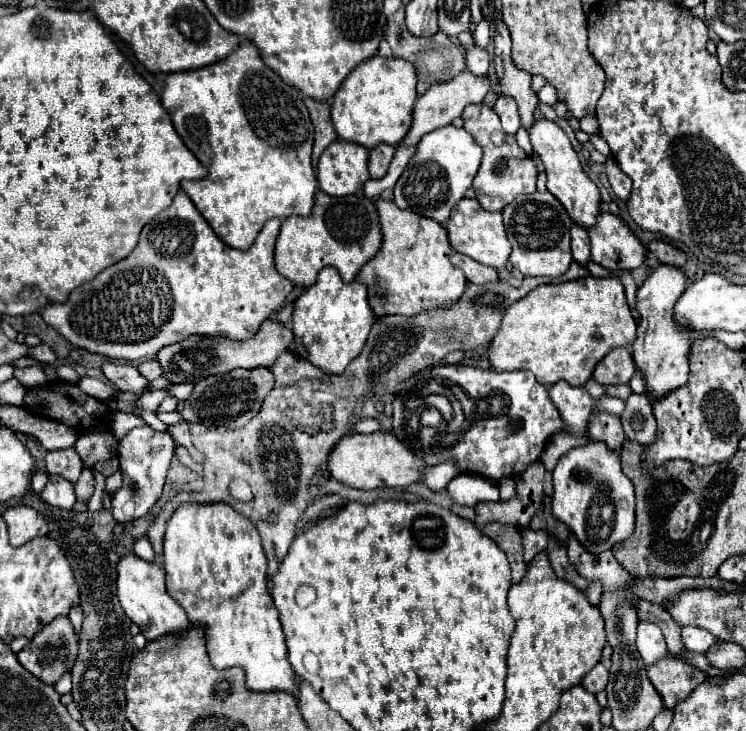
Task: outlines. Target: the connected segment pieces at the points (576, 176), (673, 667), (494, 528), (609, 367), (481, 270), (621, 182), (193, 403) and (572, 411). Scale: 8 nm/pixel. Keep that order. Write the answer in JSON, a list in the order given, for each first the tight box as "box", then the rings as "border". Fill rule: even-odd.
[{"box":[528,117,600,227],"border":[[[542,117],[536,119],[534,125],[528,129],[530,133],[530,141],[534,147],[534,153],[538,153],[538,157],[542,159],[544,167],[546,167],[546,187],[552,195],[556,195],[556,199],[564,205],[564,209],[568,211],[568,215],[572,217],[574,223],[584,225],[584,227],[592,227],[596,223],[596,215],[598,215],[598,205],[600,205],[600,191],[598,187],[590,181],[590,177],[584,173],[578,155],[572,149],[572,143],[568,141],[568,137],[564,135],[564,131],[550,119]]]},{"box":[648,657,708,707],"border":[[[664,657],[654,665],[648,665],[648,679],[658,689],[664,699],[666,707],[674,707],[684,701],[692,689],[708,679],[706,671],[688,665],[684,659],[678,657]]]},{"box":[482,523,526,583],"border":[[[490,523],[482,529],[496,545],[508,555],[510,569],[512,569],[512,583],[518,583],[526,573],[526,563],[522,559],[522,545],[520,545],[520,529]]]},{"box":[594,347,636,385],"border":[[[616,347],[608,353],[594,369],[594,379],[600,385],[620,385],[628,383],[636,371],[636,363],[628,347]]]},{"box":[450,249,498,285],"border":[[[454,249],[450,253],[450,261],[452,261],[452,265],[456,265],[458,269],[464,271],[464,275],[466,275],[468,281],[472,281],[476,285],[482,285],[482,283],[498,279],[498,271],[496,269],[492,269],[488,265],[482,265],[478,261],[474,261],[474,259],[470,259],[470,257],[454,251]]]},{"box":[606,157,632,201],"border":[[[612,157],[606,159],[606,175],[608,175],[608,181],[610,181],[616,197],[620,201],[628,201],[628,197],[632,193],[632,179],[628,179],[628,175],[618,167],[618,163]]]},{"box":[178,367,274,429],"border":[[[258,367],[258,369],[234,369],[224,375],[206,377],[200,379],[194,385],[192,395],[186,401],[180,401],[178,411],[182,417],[190,423],[202,423],[202,425],[222,425],[228,429],[244,427],[252,417],[258,415],[264,397],[274,387],[274,375],[270,369]]]},{"box":[548,381,594,437],"border":[[[558,381],[548,387],[548,395],[558,409],[568,433],[582,437],[586,433],[588,415],[594,405],[594,399],[586,393],[586,389],[572,387],[566,381]]]}]

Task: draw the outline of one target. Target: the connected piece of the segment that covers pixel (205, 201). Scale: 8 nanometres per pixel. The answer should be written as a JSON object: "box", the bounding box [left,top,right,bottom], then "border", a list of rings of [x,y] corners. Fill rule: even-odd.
{"box":[160,41,316,249],"border":[[[242,41],[226,59],[216,61],[212,65],[200,67],[200,69],[190,69],[190,71],[178,71],[178,73],[170,73],[166,77],[164,83],[164,91],[160,95],[160,101],[164,105],[164,109],[170,113],[172,123],[176,133],[180,135],[180,139],[184,141],[184,145],[204,163],[204,167],[208,169],[208,177],[198,179],[198,181],[182,181],[180,189],[192,199],[192,203],[196,205],[196,209],[204,215],[204,219],[208,221],[208,225],[214,229],[214,233],[230,247],[234,249],[248,249],[256,235],[260,233],[262,225],[272,219],[272,217],[280,217],[286,219],[288,215],[310,215],[312,213],[312,205],[314,205],[314,193],[316,193],[316,177],[314,177],[314,169],[310,163],[310,155],[312,155],[312,143],[314,143],[314,129],[312,129],[312,121],[308,115],[308,109],[302,101],[302,93],[294,87],[290,87],[288,83],[284,83],[270,67],[266,67],[260,59],[260,53],[256,49],[256,45],[252,45],[250,41]]]}

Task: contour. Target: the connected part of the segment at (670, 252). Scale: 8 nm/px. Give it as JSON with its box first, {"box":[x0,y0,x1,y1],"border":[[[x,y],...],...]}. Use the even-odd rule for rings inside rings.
{"box":[648,239,688,267],"border":[[[656,239],[656,241],[650,241],[648,249],[662,261],[662,263],[668,263],[668,265],[674,265],[674,267],[682,267],[686,261],[688,261],[688,255],[676,247],[670,247],[668,243]]]}

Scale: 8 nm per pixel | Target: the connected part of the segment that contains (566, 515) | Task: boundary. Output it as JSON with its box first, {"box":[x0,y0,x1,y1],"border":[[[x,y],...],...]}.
{"box":[552,441,636,553],"border":[[[590,441],[562,455],[554,469],[552,513],[560,521],[564,521],[572,529],[576,539],[582,543],[582,547],[592,553],[608,551],[612,549],[614,543],[628,539],[634,533],[634,523],[636,523],[636,495],[634,495],[632,481],[628,481],[628,477],[622,473],[620,453],[604,445],[604,441]]]}

